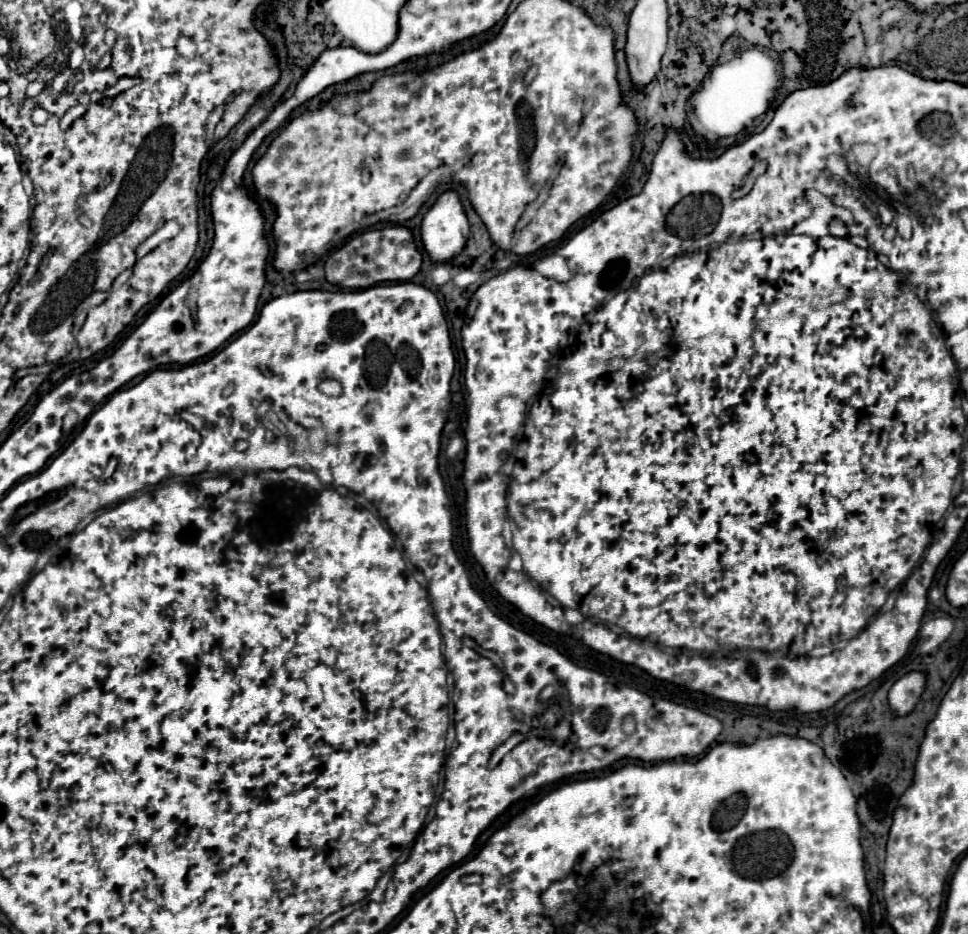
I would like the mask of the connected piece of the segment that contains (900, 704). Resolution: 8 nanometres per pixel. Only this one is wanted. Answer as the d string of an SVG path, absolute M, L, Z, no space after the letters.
M911 671L901 677L889 691L889 705L897 715L909 715L915 709L919 695L923 693L925 677L923 673Z

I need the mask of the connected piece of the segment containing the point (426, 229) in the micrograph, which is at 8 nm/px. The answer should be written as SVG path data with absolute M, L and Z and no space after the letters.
M455 191L443 193L421 223L421 243L431 263L457 259L469 239L469 221Z

